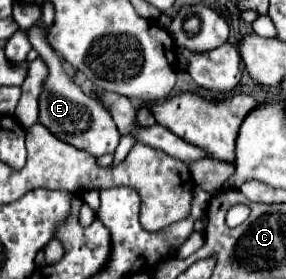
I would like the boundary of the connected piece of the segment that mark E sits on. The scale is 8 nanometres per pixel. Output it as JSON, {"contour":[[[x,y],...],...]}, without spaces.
{"contour":[[[37,19],[27,33],[29,33],[29,41],[31,41],[33,49],[49,65],[49,77],[45,79],[45,89],[39,97],[39,123],[43,123],[61,141],[65,141],[77,149],[83,149],[95,157],[101,157],[105,153],[115,153],[121,135],[119,135],[109,111],[105,111],[97,99],[85,95],[73,83],[73,79],[67,75],[67,71],[61,65],[61,57],[55,55],[55,51],[47,43],[45,23],[41,19]]]}

